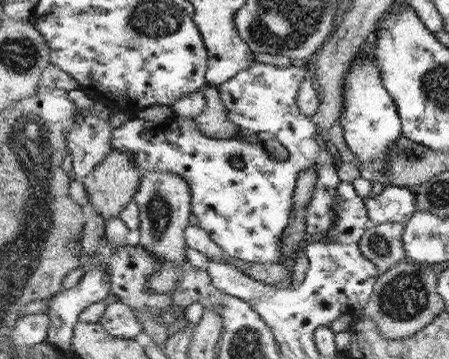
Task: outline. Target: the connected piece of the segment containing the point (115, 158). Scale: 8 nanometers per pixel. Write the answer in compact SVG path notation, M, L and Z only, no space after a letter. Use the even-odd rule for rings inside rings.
M114 147L109 157L90 176L82 180L91 194L91 204L95 213L105 217L108 223L111 218L119 218L123 211L135 201L145 175L145 169L136 165L134 155L130 151Z

